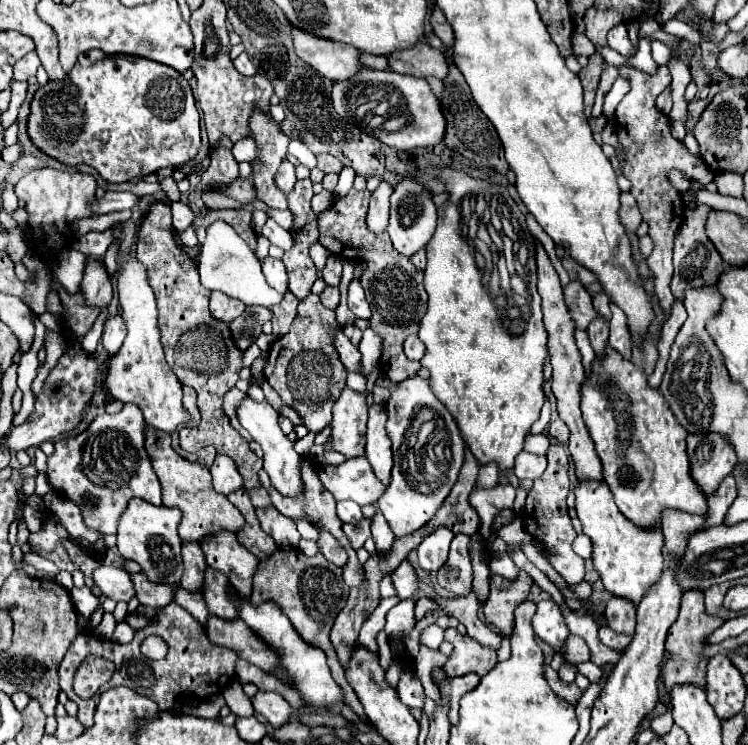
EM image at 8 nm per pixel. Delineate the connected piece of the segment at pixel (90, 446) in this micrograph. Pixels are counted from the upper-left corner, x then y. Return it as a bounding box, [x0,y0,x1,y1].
[48,404,162,540]

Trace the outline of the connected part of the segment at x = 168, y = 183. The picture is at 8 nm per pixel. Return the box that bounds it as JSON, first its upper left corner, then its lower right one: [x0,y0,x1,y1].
[160,177,180,201]

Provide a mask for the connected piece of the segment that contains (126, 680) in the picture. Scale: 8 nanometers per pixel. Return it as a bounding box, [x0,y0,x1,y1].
[58,602,238,724]

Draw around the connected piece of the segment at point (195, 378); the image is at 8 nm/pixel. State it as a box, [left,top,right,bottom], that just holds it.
[136,202,270,508]

